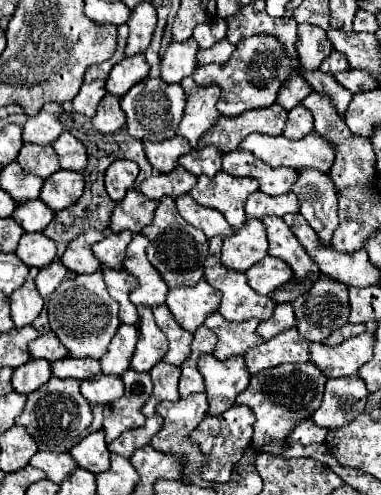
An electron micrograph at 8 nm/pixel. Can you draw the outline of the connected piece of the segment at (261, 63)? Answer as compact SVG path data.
M252 36L244 40L244 44L236 46L232 60L228 60L228 64L198 66L192 78L196 80L196 84L218 84L222 88L220 102L216 106L218 112L226 118L236 118L246 110L272 106L276 102L276 94L278 94L276 90L288 78L288 72L292 68L304 74L298 60L290 60L288 56L284 56L284 48L280 48L280 42L276 38Z

